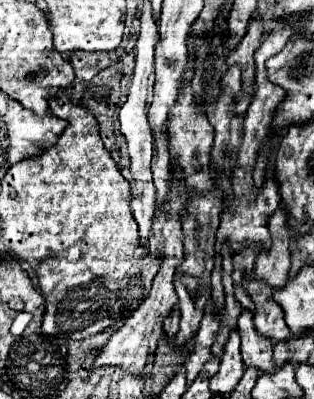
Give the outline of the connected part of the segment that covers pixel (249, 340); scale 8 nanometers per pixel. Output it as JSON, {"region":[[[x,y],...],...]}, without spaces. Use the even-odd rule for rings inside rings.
{"region":[[[247,310],[239,316],[239,336],[241,336],[241,356],[243,364],[257,368],[261,372],[275,372],[273,364],[273,344],[263,338],[253,324],[253,314]]]}

